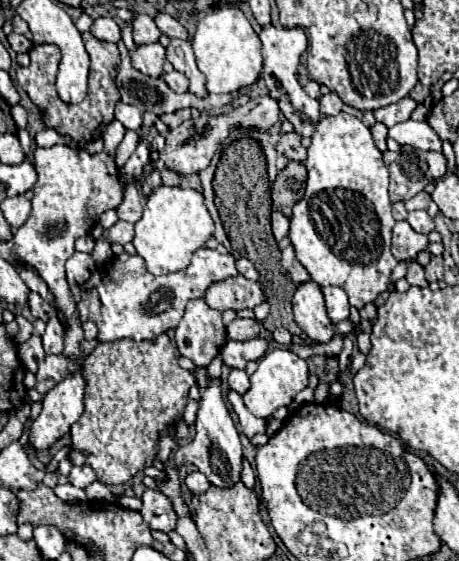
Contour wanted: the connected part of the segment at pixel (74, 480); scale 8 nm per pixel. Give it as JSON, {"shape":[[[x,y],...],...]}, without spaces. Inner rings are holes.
{"shape":[[[82,464],[82,466],[74,466],[72,472],[68,474],[68,482],[74,484],[76,488],[86,488],[90,482],[96,480],[96,472],[88,466],[88,464]]]}

